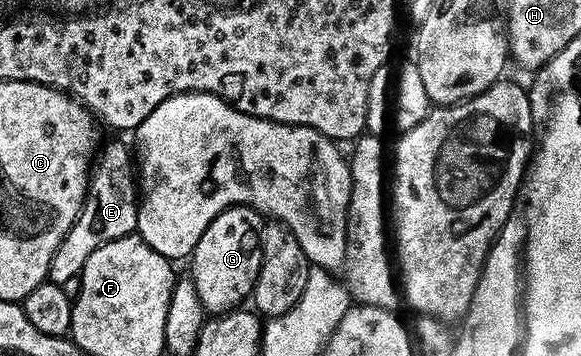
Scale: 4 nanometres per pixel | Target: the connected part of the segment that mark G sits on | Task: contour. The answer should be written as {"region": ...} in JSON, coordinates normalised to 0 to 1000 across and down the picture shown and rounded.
{"region":[[[404,579],[387,584],[380,601],[367,618],[351,646],[344,680],[337,680],[332,708],[324,722],[327,764],[324,784],[337,803],[337,826],[349,868],[361,882],[380,882],[411,862],[417,840],[429,834],[437,815],[437,795],[448,758],[448,725],[451,722],[451,635],[453,610],[439,584]]]}

